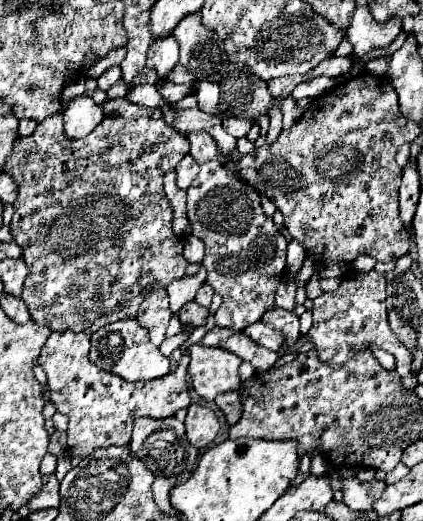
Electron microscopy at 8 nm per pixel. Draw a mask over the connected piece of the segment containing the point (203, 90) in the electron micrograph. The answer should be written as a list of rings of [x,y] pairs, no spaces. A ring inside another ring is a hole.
[[[198,81],[198,83],[194,85],[194,89],[196,89],[194,97],[198,99],[198,109],[202,109],[202,111],[206,111],[206,113],[218,115],[218,109],[216,109],[216,105],[218,105],[218,93],[220,93],[218,83]]]

